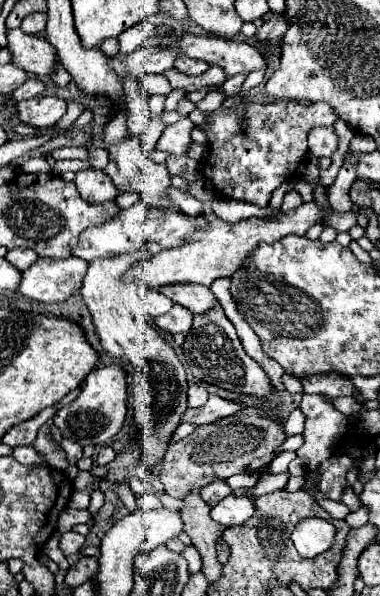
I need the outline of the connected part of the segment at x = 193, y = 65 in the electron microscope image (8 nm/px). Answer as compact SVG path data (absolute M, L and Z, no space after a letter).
M176 56L174 68L178 72L182 72L182 74L198 76L198 74L202 74L202 72L208 70L208 64L204 60L196 60L196 58L188 58L188 56Z

